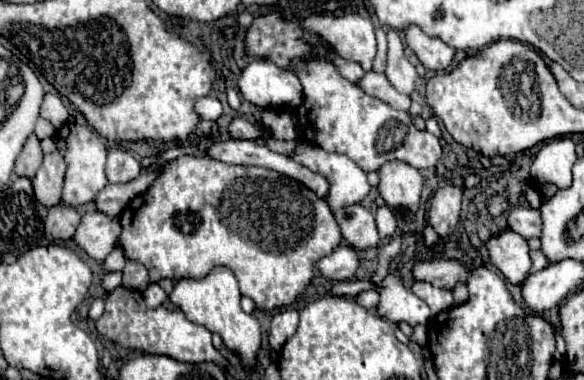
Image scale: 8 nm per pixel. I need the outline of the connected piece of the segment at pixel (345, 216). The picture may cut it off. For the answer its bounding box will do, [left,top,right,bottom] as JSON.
[334,204,380,250]

